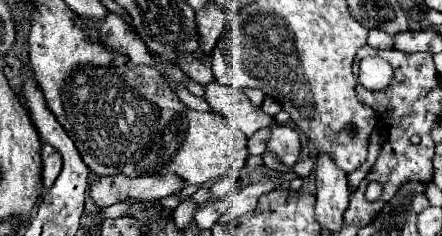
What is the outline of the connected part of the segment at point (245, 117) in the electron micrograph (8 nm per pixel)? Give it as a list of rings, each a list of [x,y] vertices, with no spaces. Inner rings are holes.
[[[215,80],[207,84],[205,90],[207,90],[205,100],[209,102],[211,110],[223,114],[229,122],[233,122],[239,130],[243,130],[245,136],[253,136],[259,128],[267,128],[275,120],[261,108],[253,106],[251,100],[241,90],[223,86]]]

